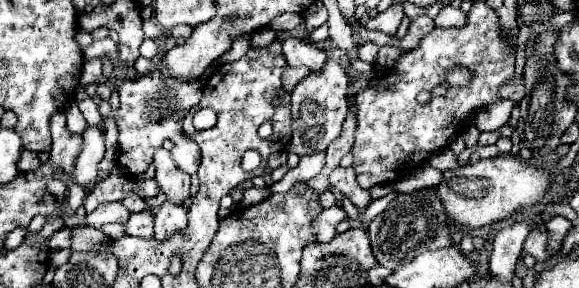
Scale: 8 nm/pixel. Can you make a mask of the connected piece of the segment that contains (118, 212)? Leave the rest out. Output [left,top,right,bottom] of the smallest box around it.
[86,202,130,228]

